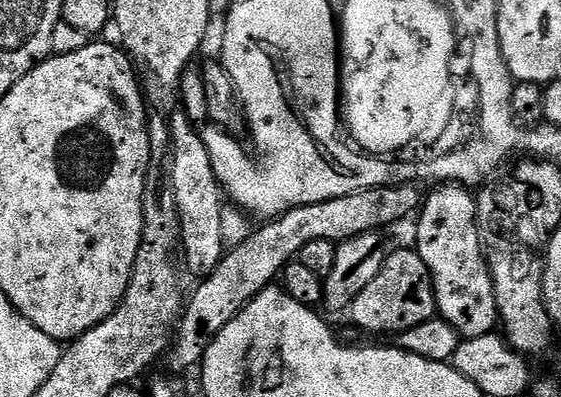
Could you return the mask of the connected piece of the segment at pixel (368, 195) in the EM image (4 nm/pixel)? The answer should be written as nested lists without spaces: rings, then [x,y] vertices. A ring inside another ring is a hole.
[[[396,182],[390,187],[350,191],[345,197],[333,197],[329,201],[295,207],[278,219],[264,222],[261,225],[263,227],[252,230],[248,239],[234,244],[224,254],[213,273],[194,284],[195,292],[192,295],[190,292],[173,331],[173,342],[169,347],[172,369],[187,371],[190,367],[198,368],[221,329],[225,329],[225,325],[237,317],[248,301],[272,286],[282,276],[284,267],[299,256],[309,241],[333,241],[338,245],[361,233],[382,232],[383,227],[391,227],[410,215],[412,218],[421,206],[418,189],[415,183]]]

